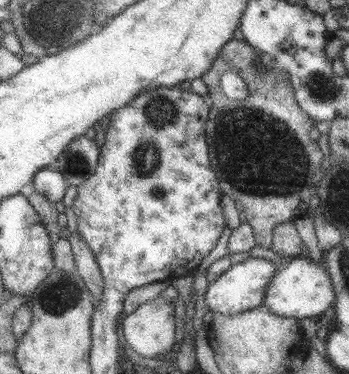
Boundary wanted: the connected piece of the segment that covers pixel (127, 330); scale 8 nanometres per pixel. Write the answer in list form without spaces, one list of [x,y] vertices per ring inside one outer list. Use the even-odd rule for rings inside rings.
[[[160,295],[138,306],[122,319],[122,336],[134,352],[144,358],[161,358],[174,351],[173,305]]]

